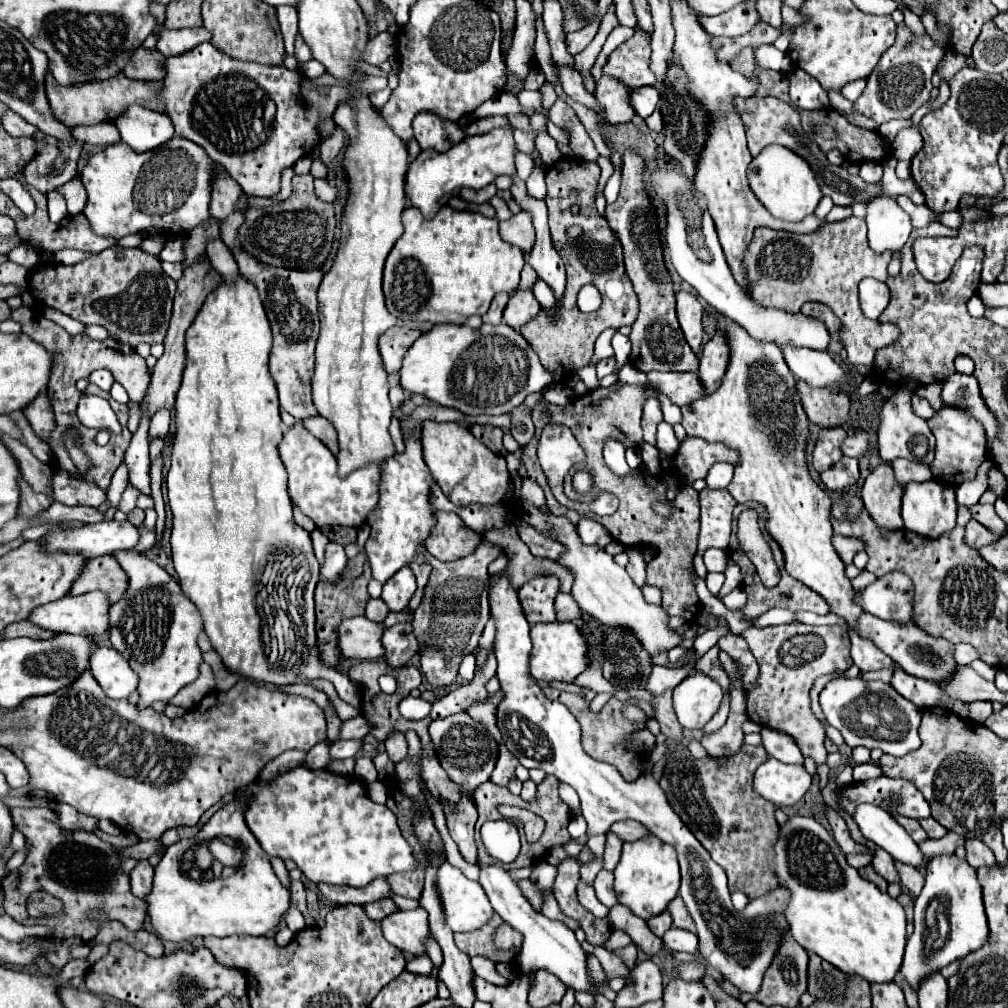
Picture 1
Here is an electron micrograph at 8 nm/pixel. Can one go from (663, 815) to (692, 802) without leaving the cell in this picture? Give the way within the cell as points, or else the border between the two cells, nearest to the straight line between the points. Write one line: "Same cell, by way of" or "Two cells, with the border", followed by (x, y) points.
Two cells, with the border (659, 781), (659, 786), (666, 794), (669, 806), (675, 811), (675, 814), (678, 814), (684, 825), (690, 829), (700, 842)

